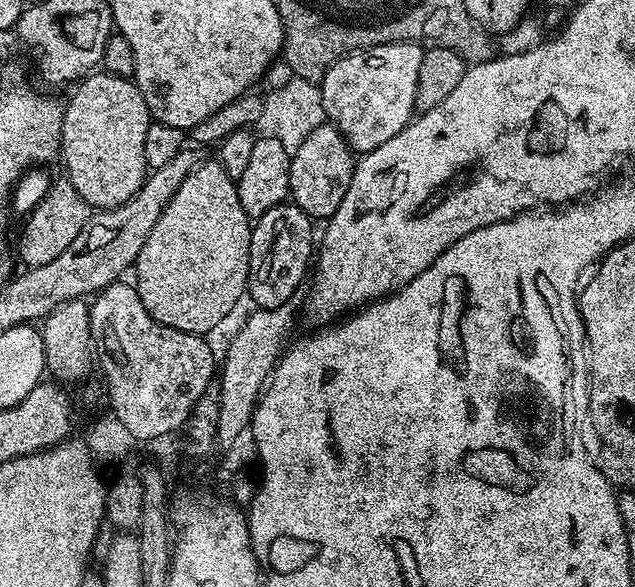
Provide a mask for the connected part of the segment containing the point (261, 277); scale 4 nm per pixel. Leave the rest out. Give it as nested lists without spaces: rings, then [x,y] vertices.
[[[285,202],[266,210],[252,224],[250,238],[250,266],[247,292],[253,296],[258,308],[277,308],[289,303],[304,280],[304,271],[314,260],[314,221],[297,204]]]

